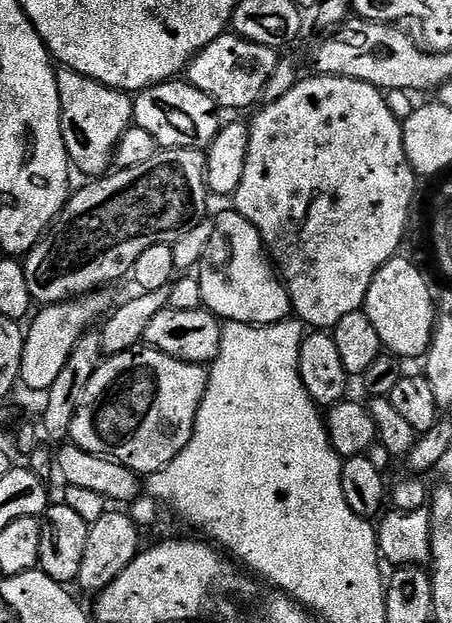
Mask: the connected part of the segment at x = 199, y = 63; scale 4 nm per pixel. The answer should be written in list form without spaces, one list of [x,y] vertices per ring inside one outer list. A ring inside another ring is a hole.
[[[225,31],[192,58],[186,70],[186,80],[189,85],[198,87],[198,91],[210,95],[221,110],[248,109],[256,100],[259,102],[263,98],[264,88],[266,83],[270,83],[270,75],[274,75],[277,60],[277,50]]]

